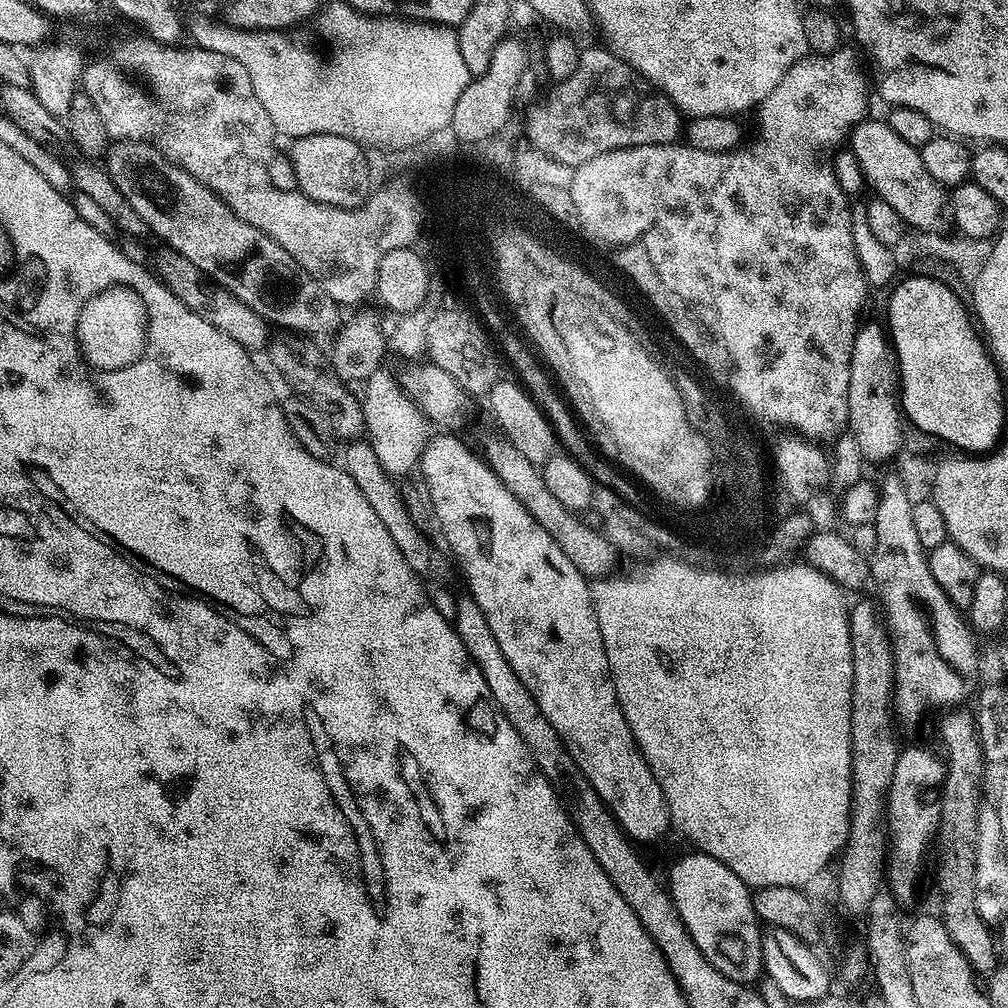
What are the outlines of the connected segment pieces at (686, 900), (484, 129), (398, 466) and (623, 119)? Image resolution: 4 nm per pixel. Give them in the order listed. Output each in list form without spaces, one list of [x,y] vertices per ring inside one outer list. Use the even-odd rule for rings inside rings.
[[[699,850],[689,853],[674,861],[668,880],[666,876],[674,906],[698,950],[718,971],[739,984],[755,985],[764,972],[764,959],[762,921],[752,905],[752,892],[722,861]]]
[[[512,34],[505,35],[503,40],[494,46],[494,58],[490,58],[490,66],[486,66],[486,74],[469,79],[466,90],[462,90],[457,105],[454,106],[450,132],[453,137],[464,136],[465,139],[479,139],[489,132],[494,135],[503,133],[509,126],[508,119],[512,116],[512,103],[516,100],[516,87],[520,84],[520,75],[528,68],[528,48],[520,40],[515,40]]]
[[[386,370],[373,374],[362,389],[364,431],[382,470],[391,478],[415,473],[430,439],[429,421],[420,413],[419,406],[401,390],[395,377],[390,372],[386,373]]]
[[[585,47],[578,58],[578,70],[574,70],[574,74],[564,80],[555,81],[551,85],[553,88],[528,112],[526,130],[532,133],[533,140],[544,152],[551,153],[551,157],[560,156],[560,164],[563,160],[586,162],[598,154],[612,150],[650,146],[648,140],[640,140],[640,128],[636,128],[636,124],[628,120],[628,112],[632,112],[636,104],[640,104],[640,108],[644,110],[643,117],[663,119],[663,144],[673,143],[668,136],[676,140],[680,132],[682,113],[672,105],[671,98],[661,94],[645,79],[632,84],[632,80],[641,76],[640,73],[621,60],[615,51],[605,48]],[[600,88],[636,88],[636,92],[640,94],[640,100],[632,100],[632,92],[624,92],[620,100],[612,96],[612,112],[608,112],[608,104],[604,104],[604,136],[600,136],[600,96],[604,96]],[[616,108],[620,108],[620,112],[616,112]]]

